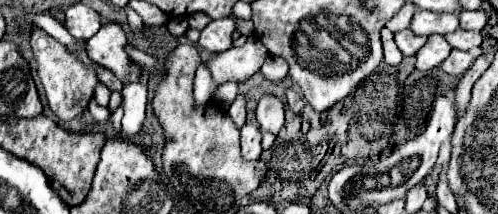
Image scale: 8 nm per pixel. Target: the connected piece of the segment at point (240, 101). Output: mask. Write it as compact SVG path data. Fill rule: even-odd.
M240 94L240 96L230 104L228 112L230 112L234 124L236 124L238 128L242 128L244 122L246 122L246 98Z

